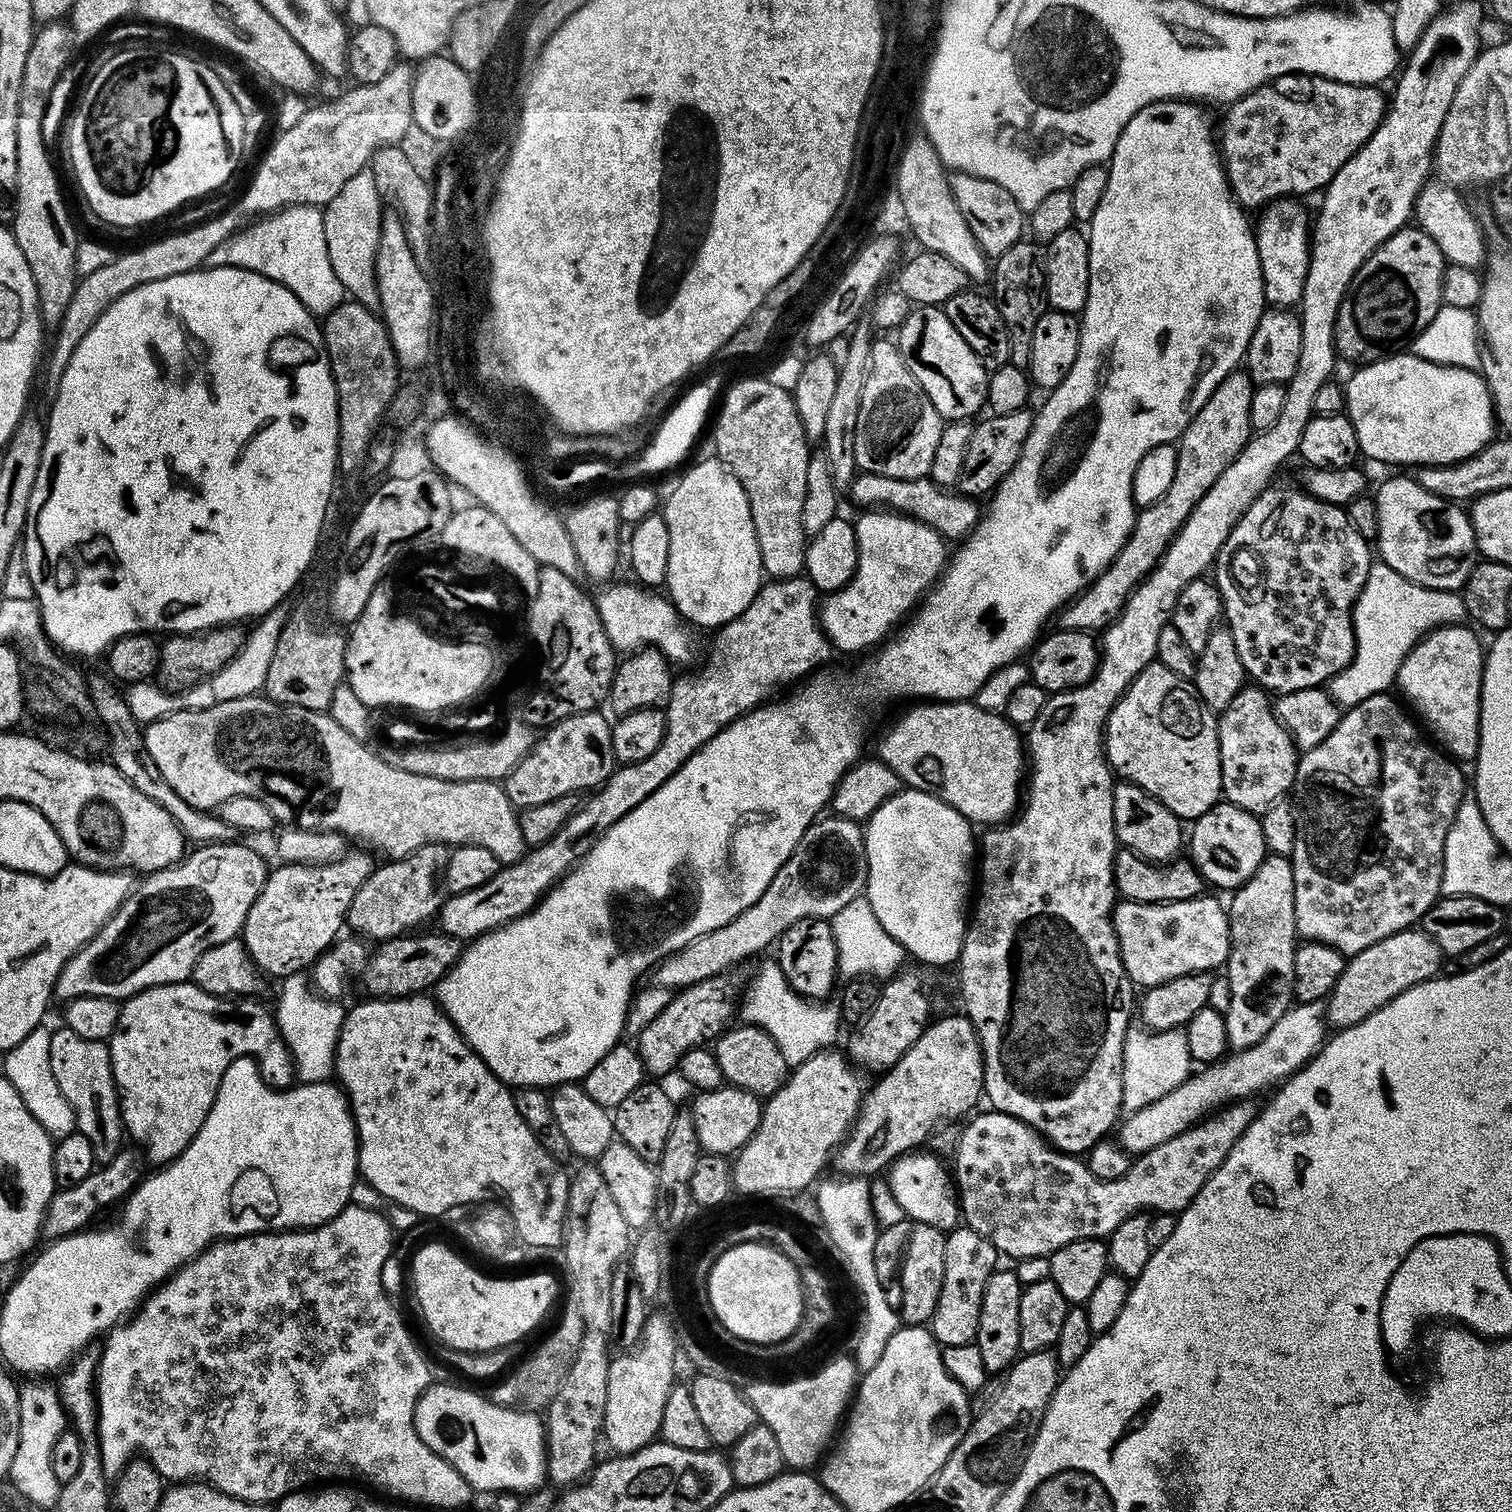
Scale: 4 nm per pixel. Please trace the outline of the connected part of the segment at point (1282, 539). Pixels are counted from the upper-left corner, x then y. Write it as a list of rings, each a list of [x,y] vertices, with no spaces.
[[[1300,486],[1297,488],[1276,487],[1265,488],[1263,494],[1245,510],[1240,521],[1234,526],[1234,530],[1226,538],[1222,550],[1216,555],[1214,565],[1214,573],[1216,572],[1214,583],[1224,603],[1222,616],[1234,638],[1234,650],[1238,650],[1238,658],[1242,658],[1245,673],[1251,679],[1253,676],[1256,679],[1253,681],[1269,694],[1306,690],[1307,688],[1327,685],[1333,676],[1346,670],[1346,666],[1352,664],[1352,659],[1356,653],[1356,631],[1352,621],[1352,612],[1355,610],[1358,598],[1366,586],[1366,578],[1374,563],[1374,552],[1370,547],[1370,542],[1362,534],[1358,534],[1353,522],[1350,522],[1347,511],[1341,505],[1322,502]]]

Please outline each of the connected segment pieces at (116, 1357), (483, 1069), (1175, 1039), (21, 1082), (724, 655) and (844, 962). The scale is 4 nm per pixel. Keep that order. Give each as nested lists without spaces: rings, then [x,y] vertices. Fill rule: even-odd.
[[[349,1203],[348,1207],[343,1208],[333,1220],[328,1220],[326,1223],[317,1226],[317,1228],[302,1228],[287,1232],[259,1232],[253,1236],[233,1236],[231,1240],[217,1240],[205,1252],[197,1254],[190,1263],[183,1264],[178,1271],[173,1272],[163,1284],[144,1297],[144,1303],[132,1313],[130,1318],[125,1319],[123,1323],[107,1333],[106,1339],[103,1341],[105,1344],[99,1353],[99,1368],[96,1371],[95,1391],[98,1414],[97,1438],[100,1442],[104,1475],[109,1478],[119,1476],[125,1466],[127,1466],[128,1461],[133,1459],[135,1452],[132,1451],[137,1448],[140,1451],[137,1453],[150,1461],[158,1470],[158,1474],[164,1477],[165,1481],[210,1484],[219,1492],[224,1492],[228,1496],[244,1500],[248,1504],[271,1505],[273,1502],[279,1502],[286,1494],[299,1492],[307,1489],[309,1486],[319,1485],[321,1482],[351,1482],[356,1486],[369,1484],[370,1487],[377,1488],[380,1492],[385,1492],[388,1495],[385,1497],[391,1498],[393,1501],[401,1502],[400,1500],[405,1500],[408,1504],[425,1504],[428,1508],[460,1508],[463,1504],[470,1503],[472,1496],[474,1497],[474,1489],[466,1482],[466,1478],[462,1478],[462,1474],[458,1474],[458,1470],[454,1470],[454,1466],[450,1466],[450,1462],[446,1462],[438,1454],[434,1454],[434,1450],[430,1450],[430,1446],[426,1446],[422,1442],[422,1438],[418,1438],[418,1430],[412,1424],[414,1422],[416,1404],[419,1402],[422,1393],[430,1387],[430,1379],[428,1380],[428,1364],[424,1361],[424,1356],[420,1353],[419,1346],[412,1341],[412,1336],[408,1333],[408,1328],[404,1325],[404,1320],[400,1317],[400,1312],[396,1309],[395,1302],[388,1297],[388,1292],[384,1289],[384,1263],[387,1262],[388,1255],[392,1252],[392,1236],[394,1236],[394,1229],[383,1211],[363,1208],[358,1204]]]
[[[431,995],[389,996],[387,998],[364,998],[361,1004],[349,1007],[344,1013],[344,1021],[340,1027],[340,1037],[336,1047],[335,1079],[348,1097],[348,1105],[352,1108],[352,1117],[356,1123],[356,1166],[361,1181],[369,1184],[382,1194],[389,1205],[412,1210],[420,1218],[426,1216],[443,1217],[461,1204],[471,1204],[485,1199],[487,1192],[497,1192],[499,1199],[506,1205],[512,1217],[516,1232],[522,1234],[530,1246],[538,1246],[545,1250],[559,1249],[564,1243],[564,1222],[568,1218],[568,1185],[569,1173],[559,1172],[557,1161],[542,1150],[538,1138],[530,1134],[530,1126],[522,1122],[522,1114],[514,1107],[513,1089],[503,1084],[497,1076],[478,1058],[478,1054],[462,1039],[460,1032],[450,1018],[441,1010]]]
[[[1143,1026],[1129,1027],[1124,1039],[1124,1065],[1122,1066],[1122,1109],[1125,1113],[1142,1110],[1150,1102],[1158,1102],[1170,1094],[1193,1071],[1194,1061],[1190,1046],[1186,1046],[1186,1034],[1174,1028],[1165,1032],[1154,1032]]]
[[[41,1026],[30,1030],[18,1046],[8,1049],[3,1053],[4,1072],[3,1079],[9,1080],[18,1090],[22,1102],[26,1102],[26,1110],[38,1118],[42,1130],[52,1137],[53,1141],[66,1138],[66,1134],[76,1131],[76,1119],[74,1110],[70,1110],[70,1102],[62,1095],[62,1090],[58,1090],[58,1082],[54,1082],[54,1070],[50,1070],[50,1038],[52,1032],[47,1027]]]
[[[803,575],[792,576],[789,580],[773,580],[761,584],[757,591],[757,596],[750,602],[742,614],[738,614],[732,621],[726,621],[715,629],[716,637],[712,640],[712,653],[708,656],[708,661],[701,666],[697,672],[688,672],[685,676],[677,675],[672,682],[672,693],[668,699],[664,713],[664,737],[662,742],[658,742],[658,750],[654,754],[648,755],[633,764],[620,764],[613,771],[612,775],[600,785],[599,789],[593,791],[587,797],[588,801],[581,803],[575,812],[570,814],[568,821],[546,842],[529,847],[526,854],[518,862],[506,864],[500,871],[490,878],[490,882],[482,882],[482,886],[474,886],[474,890],[451,893],[441,903],[438,913],[439,931],[445,932],[448,936],[458,938],[462,942],[471,942],[476,937],[493,932],[496,928],[509,924],[512,920],[517,920],[528,915],[533,908],[539,904],[543,896],[555,888],[560,883],[561,878],[579,864],[581,858],[596,845],[597,840],[601,840],[634,806],[638,806],[662,782],[666,782],[686,762],[686,758],[694,755],[714,734],[718,734],[732,720],[737,720],[739,716],[757,707],[779,684],[788,684],[791,680],[799,681],[809,674],[815,673],[817,669],[834,656],[832,643],[828,641],[828,636],[820,627],[818,615],[818,590],[812,585],[811,580]]]
[[[863,895],[854,898],[847,906],[842,906],[838,914],[830,918],[834,942],[838,950],[838,962],[836,963],[839,975],[844,978],[853,976],[870,976],[873,978],[891,978],[905,967],[906,953],[904,947],[878,922],[870,902]]]

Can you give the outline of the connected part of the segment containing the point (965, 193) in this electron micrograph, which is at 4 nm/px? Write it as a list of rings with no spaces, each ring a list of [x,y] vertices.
[[[953,171],[948,181],[954,202],[958,202],[958,210],[962,210],[962,218],[966,218],[974,238],[988,257],[1006,254],[1006,250],[1010,250],[1010,246],[1014,246],[1025,235],[1026,213],[1018,206],[1018,202],[1014,202],[1014,194],[1010,194],[1006,186],[990,182],[990,178],[978,178],[969,172],[958,171]]]

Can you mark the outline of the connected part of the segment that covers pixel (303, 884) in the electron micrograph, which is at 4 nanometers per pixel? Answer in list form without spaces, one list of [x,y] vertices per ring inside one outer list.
[[[368,850],[363,851],[345,851],[343,856],[339,856],[337,860],[332,860],[328,864],[281,863],[280,868],[273,867],[269,871],[254,906],[250,906],[246,914],[242,933],[250,958],[265,977],[283,978],[295,972],[311,969],[317,958],[336,943],[341,935],[340,927],[342,929],[345,927],[350,902],[354,902],[354,894],[362,886],[362,882],[370,878],[374,867],[373,853]]]

